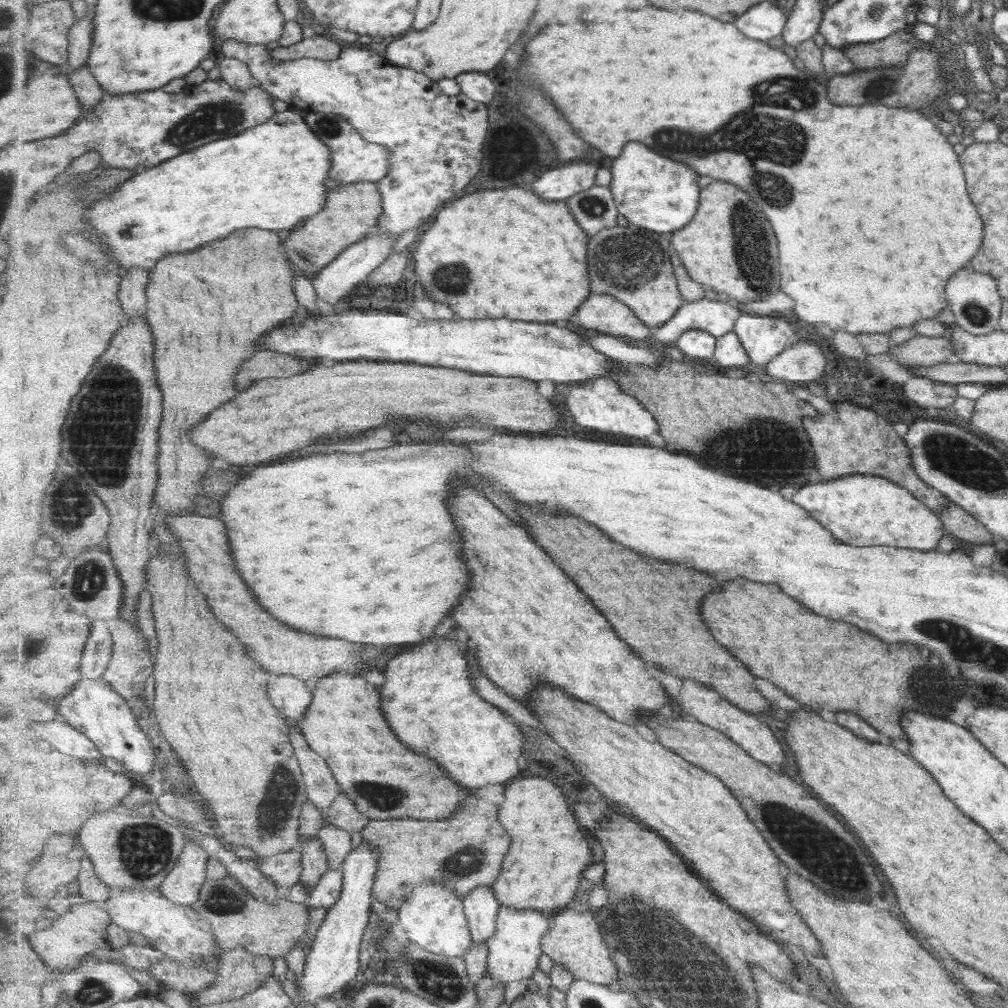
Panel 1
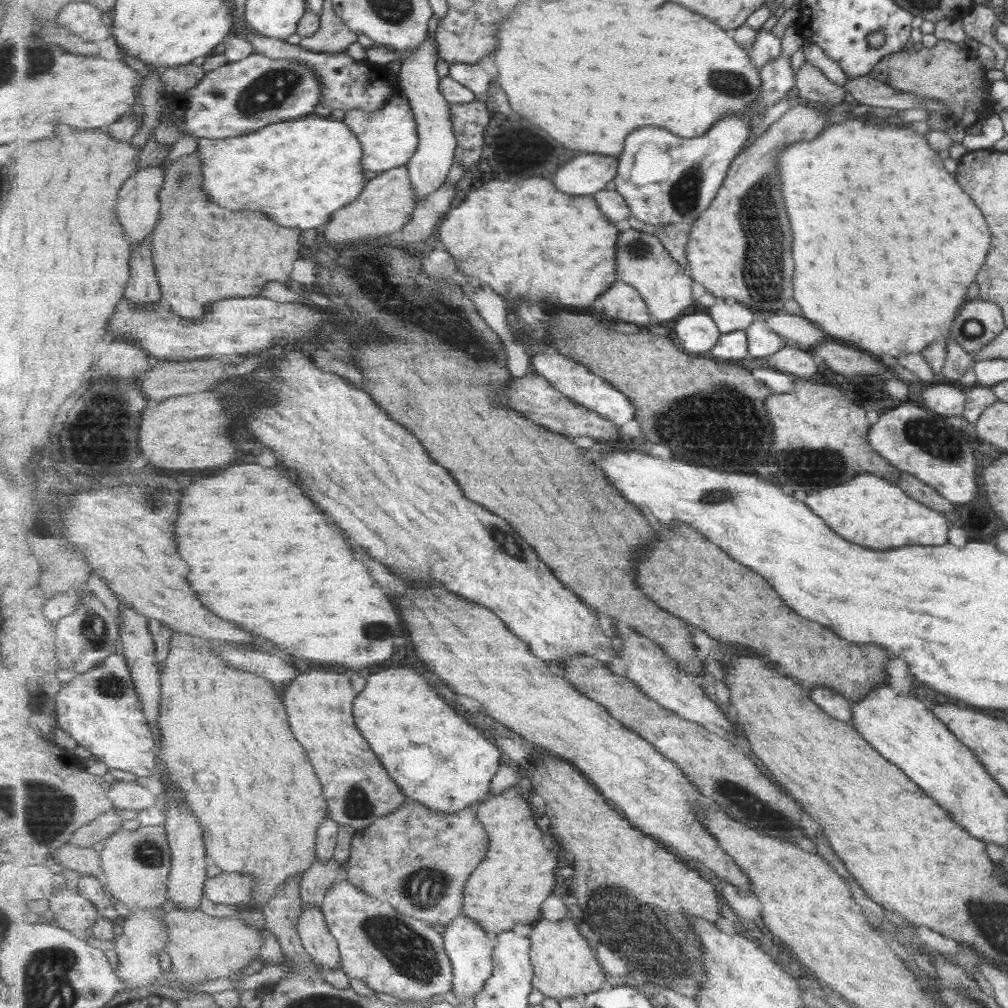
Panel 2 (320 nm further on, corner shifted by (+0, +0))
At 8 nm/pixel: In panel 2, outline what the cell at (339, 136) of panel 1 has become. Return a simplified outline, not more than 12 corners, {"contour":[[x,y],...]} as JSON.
{"contour":[[399,87],[373,112],[347,111],[364,170],[405,167],[420,146],[409,97]]}

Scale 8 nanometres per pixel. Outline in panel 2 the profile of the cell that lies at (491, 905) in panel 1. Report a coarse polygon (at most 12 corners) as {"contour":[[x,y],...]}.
{"contour":[[461,914],[442,935],[460,1001],[492,976],[495,937]]}

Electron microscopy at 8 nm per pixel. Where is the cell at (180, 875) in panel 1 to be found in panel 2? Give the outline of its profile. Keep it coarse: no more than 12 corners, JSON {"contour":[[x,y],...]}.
{"contour":[[162,910],[130,912],[113,946],[127,985],[149,987],[164,974],[169,933]]}

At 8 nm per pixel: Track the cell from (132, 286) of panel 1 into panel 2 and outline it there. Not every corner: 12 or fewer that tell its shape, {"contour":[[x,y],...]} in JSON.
{"contour":[[137,169],[120,191],[117,212],[134,249],[160,220],[166,173]]}

